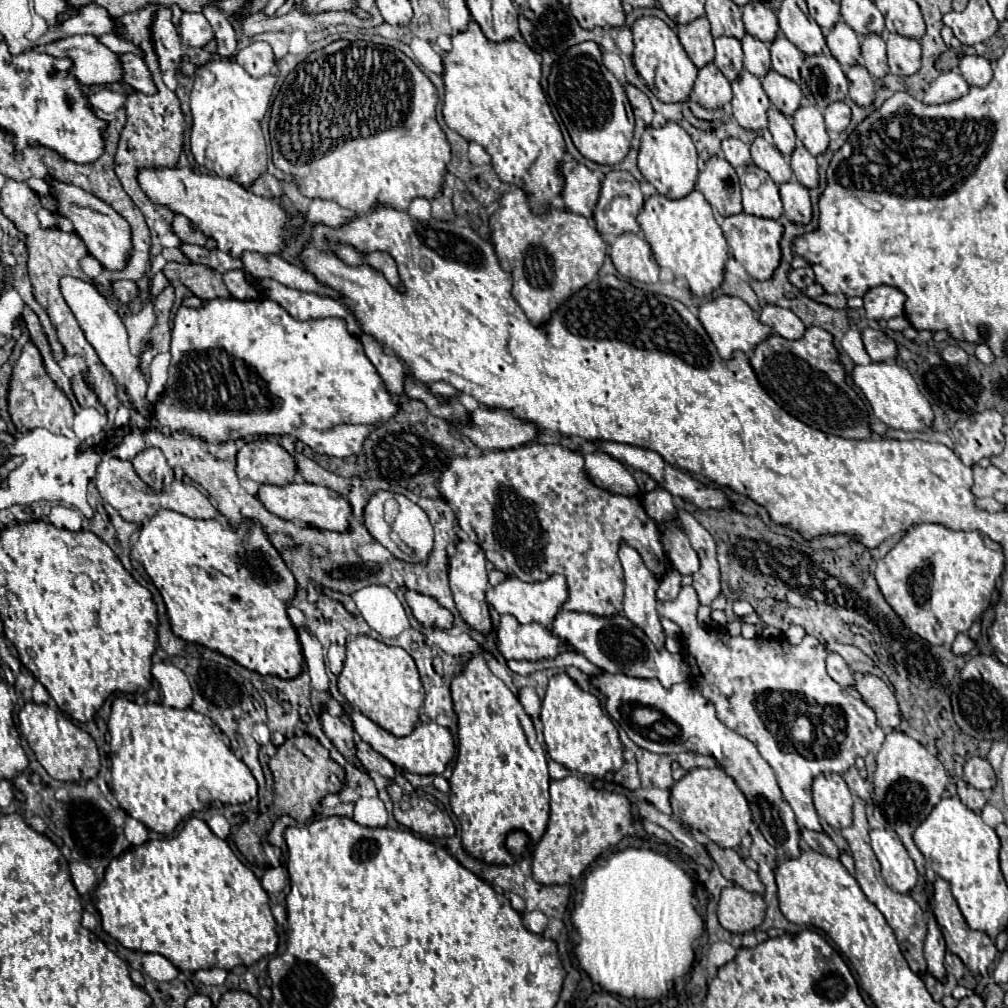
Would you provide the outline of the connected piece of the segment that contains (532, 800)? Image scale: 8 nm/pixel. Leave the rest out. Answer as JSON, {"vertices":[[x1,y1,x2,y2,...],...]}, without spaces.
{"vertices":[[473,654,467,664,465,664,465,670,461,670,459,674,453,676,453,682,451,682,451,698,453,698,453,710,457,714,457,762,455,762,455,768,453,768,453,774,449,778,449,786,451,786,451,794,449,794,449,802,451,802,451,810,453,814,459,818,461,822,461,832,463,832,463,848,471,854,471,856,479,856,481,860,487,860,489,864,513,864,513,858,509,854,509,850,505,848,505,838,509,832,513,830,523,830,529,838,531,838,531,846,535,846,539,842,539,838,543,836,545,828,547,828,547,822,549,822,549,772,547,756,545,756,545,750,543,746,537,742,537,734,535,734,535,728,533,728,533,722,531,718,525,714,519,698,509,690,509,686,499,680,487,666,487,660,481,656,481,654]]}

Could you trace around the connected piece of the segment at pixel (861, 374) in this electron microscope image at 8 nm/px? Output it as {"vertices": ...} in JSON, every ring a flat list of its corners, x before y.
{"vertices":[[871,362,869,366,855,366,853,382,867,396,873,414,889,428,905,432,927,432,933,426,933,410,929,400,919,392,913,376,891,362]]}

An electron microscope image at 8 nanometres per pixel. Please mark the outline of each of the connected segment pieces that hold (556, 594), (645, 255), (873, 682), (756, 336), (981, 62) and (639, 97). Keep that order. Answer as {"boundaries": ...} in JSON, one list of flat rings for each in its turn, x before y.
{"boundaries":[[[551,574,547,580,541,582,521,582,519,578,507,578,505,582,487,592,487,602,499,614,511,614,521,624,529,624,535,620,539,624,549,626,563,608,565,600,567,600,567,580,561,574]],[[631,232,619,234,609,252,617,272,629,280,653,284,659,280,659,266,651,260,649,244]],[[865,674,857,680,857,692,863,702,877,714,877,724,881,728,897,728,901,722,901,712,897,706,895,692,877,676]],[[719,296,719,298,703,304,699,308,699,320,705,326,707,334,711,336,711,340,717,346,719,356,723,356,723,360,729,360,733,356,733,352,737,352,737,350,741,350,745,354,753,352,763,340,767,340,773,334,773,330,769,326,765,326,757,320,751,306,735,296]],[[963,56,959,62,961,76,969,86,987,86,993,72,991,72,991,62,983,56]],[[627,84,625,86,625,92,627,92,627,98,633,106,633,114,635,114,635,124,637,126,651,126,651,118,653,118,653,108,651,108,651,102,649,98,637,90,635,86]]]}

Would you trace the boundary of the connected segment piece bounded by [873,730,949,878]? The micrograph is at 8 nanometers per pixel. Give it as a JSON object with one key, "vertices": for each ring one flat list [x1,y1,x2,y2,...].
{"vertices":[[891,730,885,736,885,742,877,754,877,770,873,774,875,784,875,796,873,802,881,810,887,824,899,834,903,846,907,848,909,856,913,858,917,872,925,878,925,858,919,852,919,848,913,842,915,828,929,816,929,812,935,808,935,804,941,800,941,794,947,788,947,772,943,764,927,752,923,744,919,744,915,738,907,736,905,732]]}

